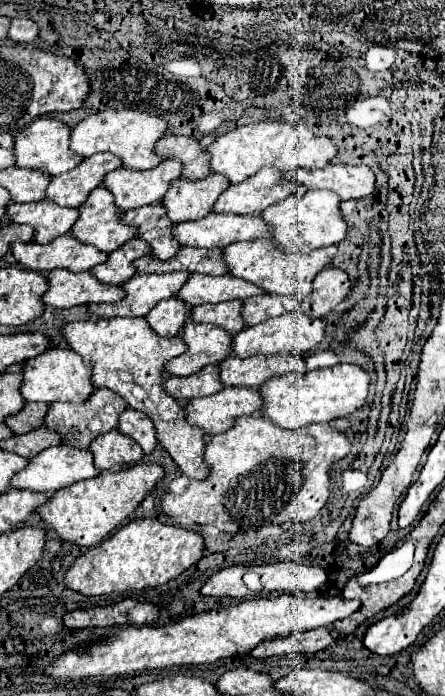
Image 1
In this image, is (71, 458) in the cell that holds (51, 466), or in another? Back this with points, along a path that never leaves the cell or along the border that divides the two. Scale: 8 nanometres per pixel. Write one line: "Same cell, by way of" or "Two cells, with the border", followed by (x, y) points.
Same cell, by way of (61, 459)

